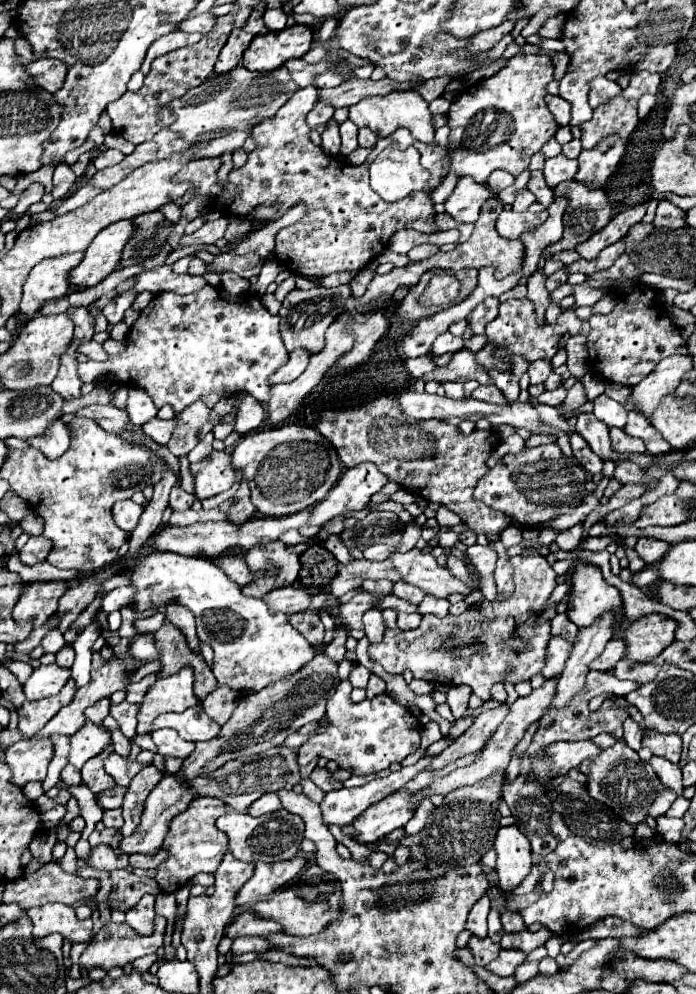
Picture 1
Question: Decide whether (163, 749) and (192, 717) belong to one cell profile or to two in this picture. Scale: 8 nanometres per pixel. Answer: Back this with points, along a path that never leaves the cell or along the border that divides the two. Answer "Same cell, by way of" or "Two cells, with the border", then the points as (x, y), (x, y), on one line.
Two cells, with the border (151, 732), (163, 728), (175, 729), (180, 734), (180, 737), (182, 737), (182, 739), (185, 739), (186, 741), (191, 741), (195, 744)

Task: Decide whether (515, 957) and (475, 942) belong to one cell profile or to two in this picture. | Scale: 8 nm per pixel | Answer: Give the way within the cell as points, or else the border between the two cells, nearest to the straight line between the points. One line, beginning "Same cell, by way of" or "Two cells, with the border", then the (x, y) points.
Two cells, with the border (485, 966), (488, 963), (491, 963), (494, 959), (496, 959), (496, 957), (498, 957), (501, 948)

